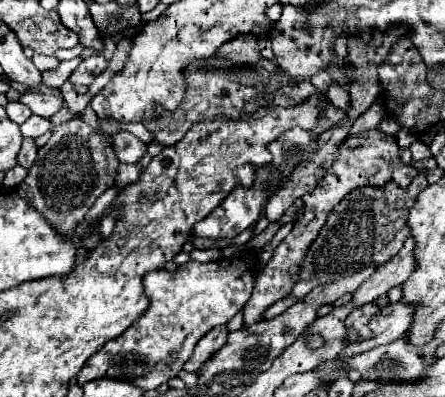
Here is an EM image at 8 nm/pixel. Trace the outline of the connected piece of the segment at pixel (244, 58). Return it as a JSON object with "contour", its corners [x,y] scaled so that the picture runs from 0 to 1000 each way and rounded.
{"contour":[[[548,88],[535,98],[521,98],[512,113],[503,108],[490,123],[490,139],[512,149],[526,164],[553,164],[553,159],[575,159],[584,149],[584,128],[580,128],[580,98],[566,88]]]}

